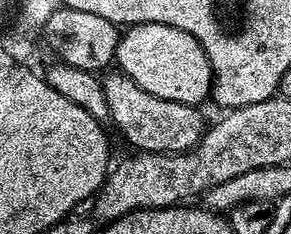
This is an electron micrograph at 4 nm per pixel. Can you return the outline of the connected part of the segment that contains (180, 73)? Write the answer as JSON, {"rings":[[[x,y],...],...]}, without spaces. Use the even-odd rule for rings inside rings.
{"rings":[[[140,22],[138,26],[128,27],[117,45],[115,66],[120,73],[135,80],[143,92],[151,92],[151,96],[163,96],[163,100],[175,100],[179,104],[200,107],[201,101],[208,99],[213,89],[213,69],[207,60],[207,52],[203,52],[203,44],[199,44],[191,32],[183,32],[167,24]]]}

